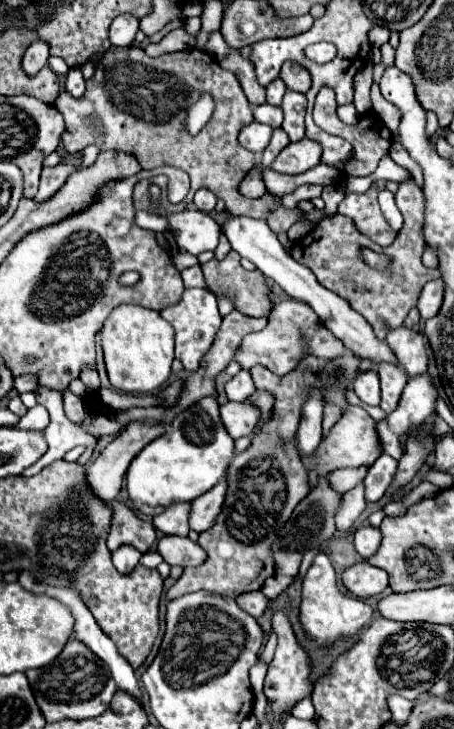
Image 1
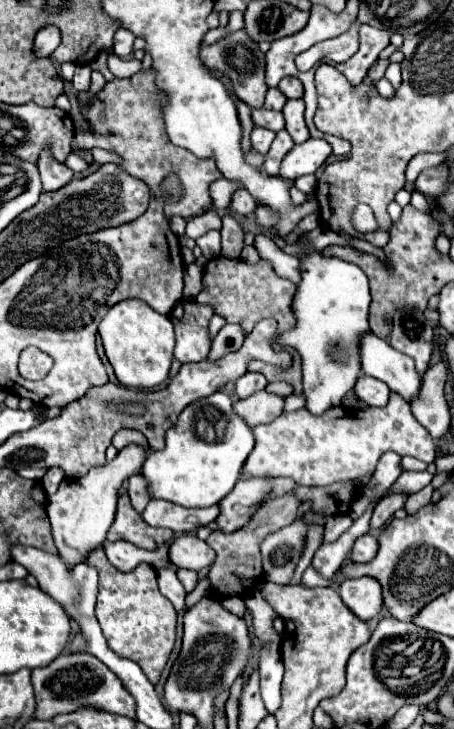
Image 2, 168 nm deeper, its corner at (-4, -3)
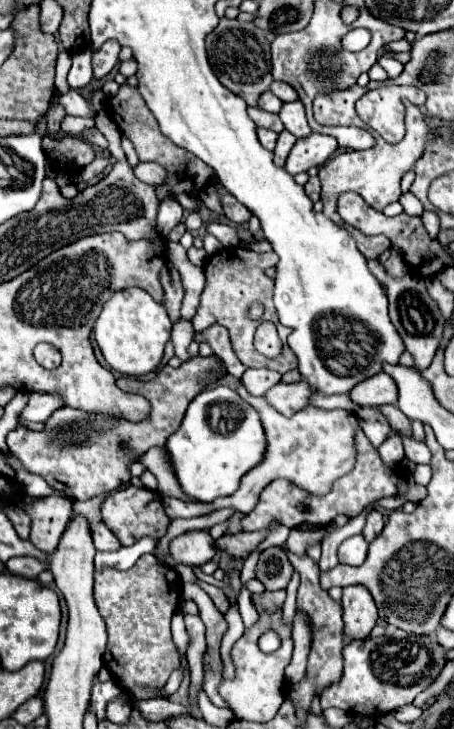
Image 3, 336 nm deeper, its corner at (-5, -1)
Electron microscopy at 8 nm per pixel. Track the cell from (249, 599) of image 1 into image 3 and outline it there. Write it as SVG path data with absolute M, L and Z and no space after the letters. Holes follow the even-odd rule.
M194 580L194 584L198 584L200 588L204 588L204 592L212 598L212 602L214 602L214 606L222 612L222 614L226 614L226 610L230 608L230 602L228 602L228 598L226 598L226 594L220 590L220 588L216 588L216 586L210 586L210 584L204 584L204 582L200 582L200 580Z

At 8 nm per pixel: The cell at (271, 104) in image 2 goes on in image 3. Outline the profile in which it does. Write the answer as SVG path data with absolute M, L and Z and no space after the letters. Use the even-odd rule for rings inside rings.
M266 90L266 92L260 96L260 100L258 100L258 108L266 110L266 112L278 112L280 106L282 106L282 102L280 102L274 94L270 94L270 90Z

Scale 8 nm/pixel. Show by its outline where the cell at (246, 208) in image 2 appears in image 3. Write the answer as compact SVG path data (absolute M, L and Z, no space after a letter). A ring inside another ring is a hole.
M222 194L220 196L220 204L222 204L222 210L224 210L224 216L234 222L234 224L244 224L250 220L250 210L246 210L246 206L242 206L232 194Z

